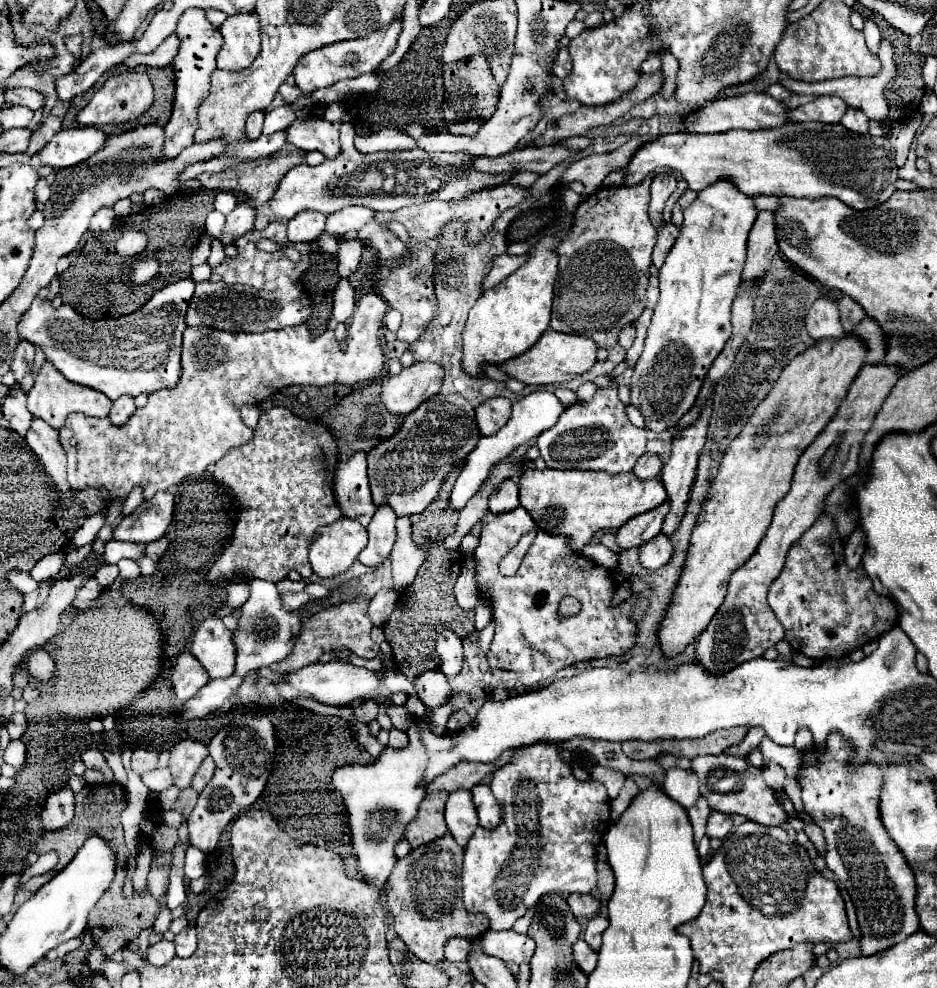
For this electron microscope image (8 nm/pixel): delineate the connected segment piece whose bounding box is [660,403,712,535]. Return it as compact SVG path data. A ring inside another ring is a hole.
M708 403L708 407L704 409L704 413L700 415L700 419L698 419L692 427L688 427L688 429L680 435L680 439L672 441L672 455L670 455L670 459L664 463L664 467L662 467L662 471L660 471L660 479L662 479L664 487L666 487L668 499L670 499L670 503L672 503L670 513L666 515L666 521L664 521L664 527L662 527L662 533L666 533L666 535L670 535L670 533L678 527L678 523L680 523L684 511L686 511L686 503L688 503L688 499L690 499L688 491L690 491L690 485L692 485L692 481L694 481L694 471L696 471L696 465L698 465L698 455L700 455L700 451L702 451L702 447L704 447L704 441L706 441L710 411L712 411L712 403Z

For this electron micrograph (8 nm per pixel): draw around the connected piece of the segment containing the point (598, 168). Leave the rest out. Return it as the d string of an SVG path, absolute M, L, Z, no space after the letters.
M657 115L648 119L648 125L650 127L649 134L646 137L632 137L628 143L625 143L616 149L614 153L610 155L590 155L590 157L584 157L584 159L578 159L578 161L572 161L566 171L564 171L564 177L560 179L562 185L570 183L570 181L582 181L586 185L586 191L584 191L584 197L588 197L590 193L594 193L604 177L610 173L610 171L616 171L616 169L622 169L628 159L632 157L632 153L644 143L644 141L654 141L659 135L659 118Z

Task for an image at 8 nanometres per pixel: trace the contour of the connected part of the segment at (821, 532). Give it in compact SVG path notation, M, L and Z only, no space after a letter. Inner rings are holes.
M820 515L790 547L784 569L770 585L768 605L786 629L784 641L812 659L842 659L898 623L896 605L872 589L872 581L860 567L854 571L846 567L844 545L826 515Z

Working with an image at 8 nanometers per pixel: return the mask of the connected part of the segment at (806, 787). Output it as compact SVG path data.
M836 733L828 737L828 749L824 753L818 751L806 751L802 755L802 771L798 775L800 787L802 787L802 801L804 801L804 811L812 815L814 823L824 831L826 837L826 867L844 883L848 889L852 903L856 907L858 915L858 925L860 925L860 951L862 955L876 955L882 949L890 949L892 945L904 941L912 933L920 929L918 925L918 915L914 911L914 895L916 895L916 883L914 883L914 873L908 867L904 855L896 847L896 843L890 839L882 825L880 817L880 793L882 793L882 771L866 763L862 771L856 777L846 775L846 763L850 761L850 745L846 743L844 737L838 737Z

